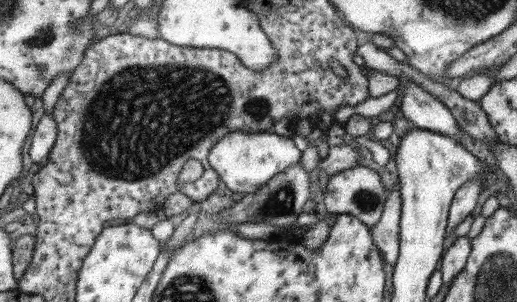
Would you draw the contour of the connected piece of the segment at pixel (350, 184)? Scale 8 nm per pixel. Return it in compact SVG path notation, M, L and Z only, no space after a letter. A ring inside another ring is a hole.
M357 165L338 172L325 180L322 188L324 204L328 213L335 215L347 213L357 216L370 228L373 228L381 220L385 204L387 204L388 191L385 190L381 176L379 176L379 172L375 172L374 166Z

